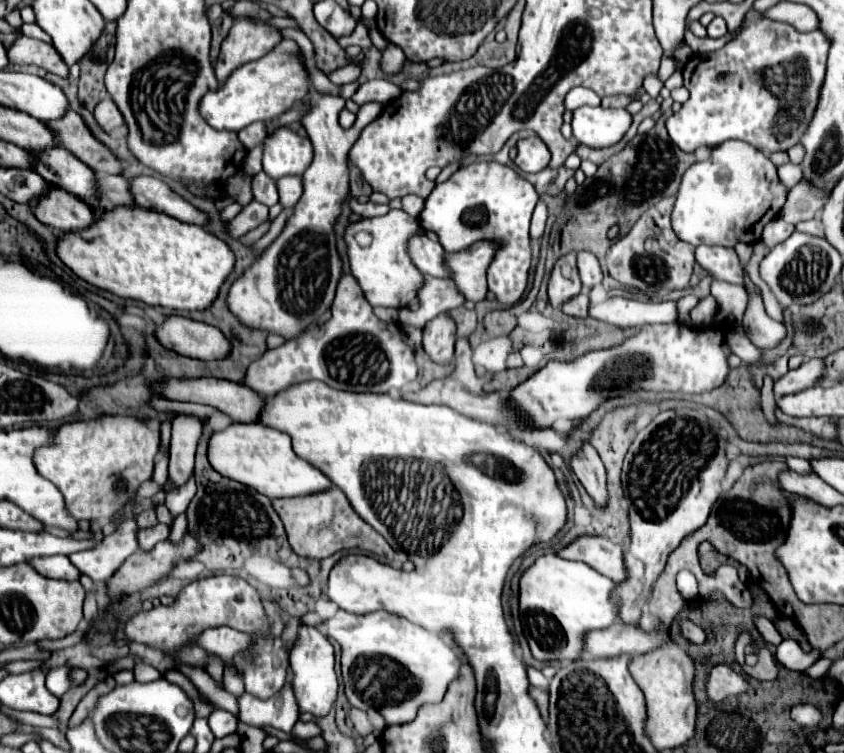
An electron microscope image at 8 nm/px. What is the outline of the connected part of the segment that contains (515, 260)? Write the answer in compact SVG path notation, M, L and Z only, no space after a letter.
M495 161L473 163L455 171L445 183L435 185L431 195L425 199L425 209L419 215L419 223L427 231L439 235L439 243L445 251L463 251L477 241L497 243L495 257L487 269L489 291L501 305L515 305L529 283L531 269L531 235L529 221L537 205L535 187L519 177L513 169Z

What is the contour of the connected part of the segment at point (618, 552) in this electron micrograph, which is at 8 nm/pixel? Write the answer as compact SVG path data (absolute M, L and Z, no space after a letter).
M581 537L563 551L559 557L571 561L583 561L595 571L607 575L615 583L627 579L627 567L623 563L623 549L607 537Z

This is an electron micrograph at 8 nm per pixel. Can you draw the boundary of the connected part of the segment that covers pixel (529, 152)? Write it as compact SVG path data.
M527 137L517 143L515 165L525 173L539 173L549 165L551 153L539 137Z

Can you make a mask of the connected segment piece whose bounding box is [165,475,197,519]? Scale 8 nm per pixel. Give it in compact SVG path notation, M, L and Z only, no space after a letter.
M192 475L191 481L189 481L187 485L183 485L181 489L175 489L175 491L169 491L169 493L167 493L165 505L167 505L167 509L169 509L169 513L171 513L171 517L173 517L173 519L175 519L177 515L185 513L185 509L187 509L189 501L193 499L195 491L197 491L197 486L195 477Z

